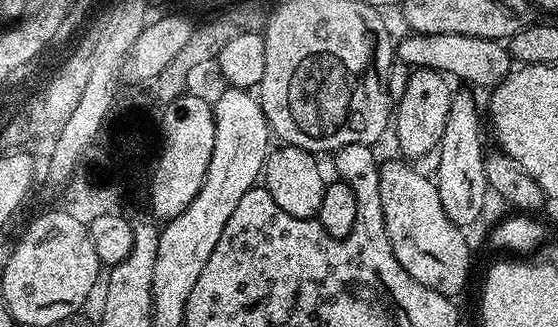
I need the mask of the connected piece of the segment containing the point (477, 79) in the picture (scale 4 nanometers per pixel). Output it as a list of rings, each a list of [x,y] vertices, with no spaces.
[[[406,34],[403,40],[397,41],[396,56],[401,63],[410,65],[411,69],[431,68],[447,78],[463,80],[466,83],[463,85],[473,86],[475,89],[493,89],[512,70],[512,57],[505,43],[464,34]]]

